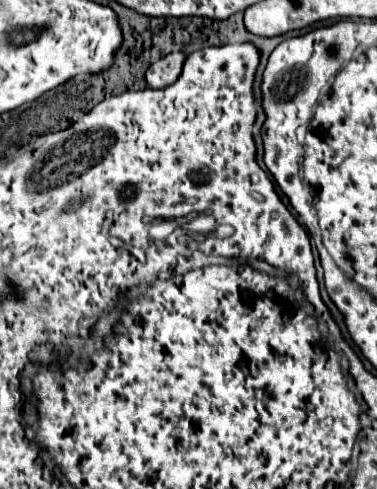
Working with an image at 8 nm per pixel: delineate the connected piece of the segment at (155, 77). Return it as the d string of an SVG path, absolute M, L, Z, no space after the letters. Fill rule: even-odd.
M174 52L174 54L168 54L168 56L160 58L158 62L150 64L150 68L146 70L148 86L150 88L166 88L166 86L174 84L176 78L180 76L184 58L186 58L184 52Z

